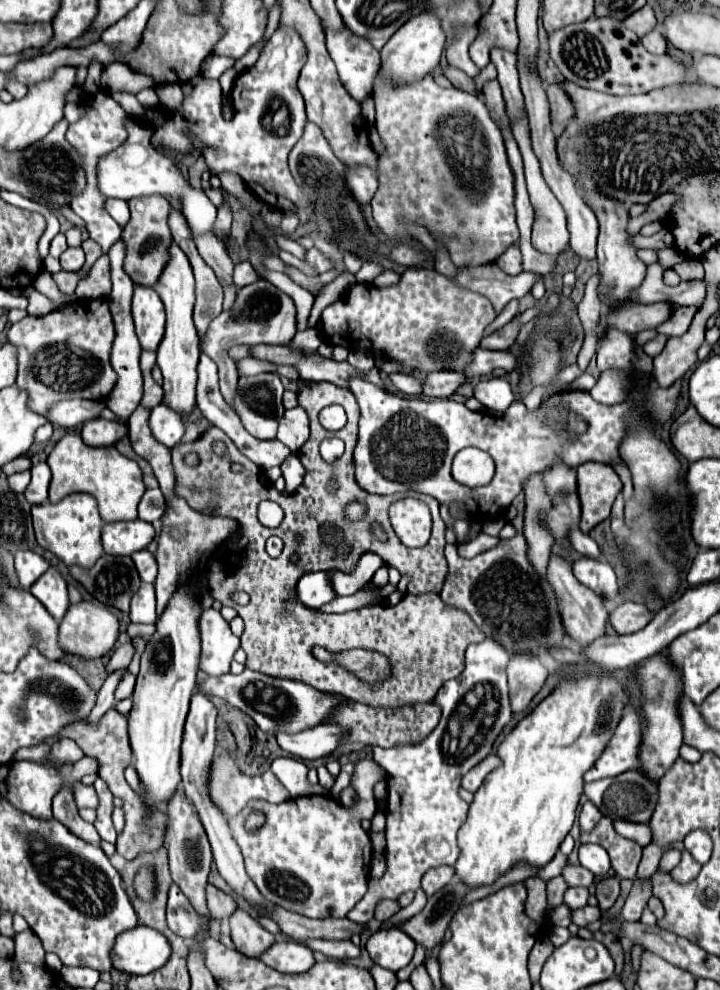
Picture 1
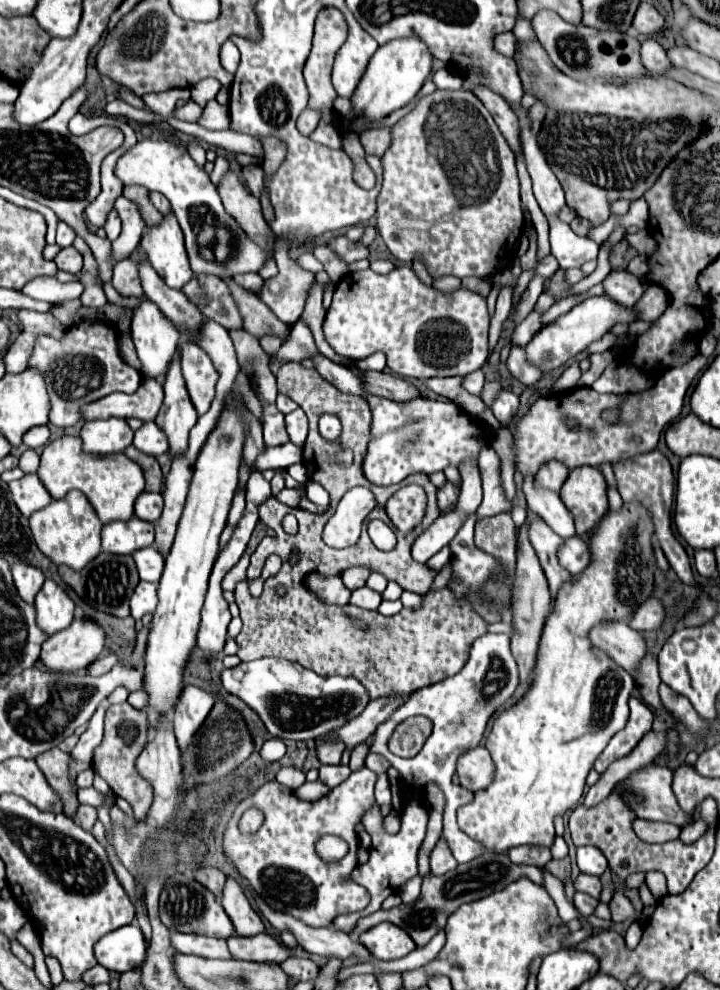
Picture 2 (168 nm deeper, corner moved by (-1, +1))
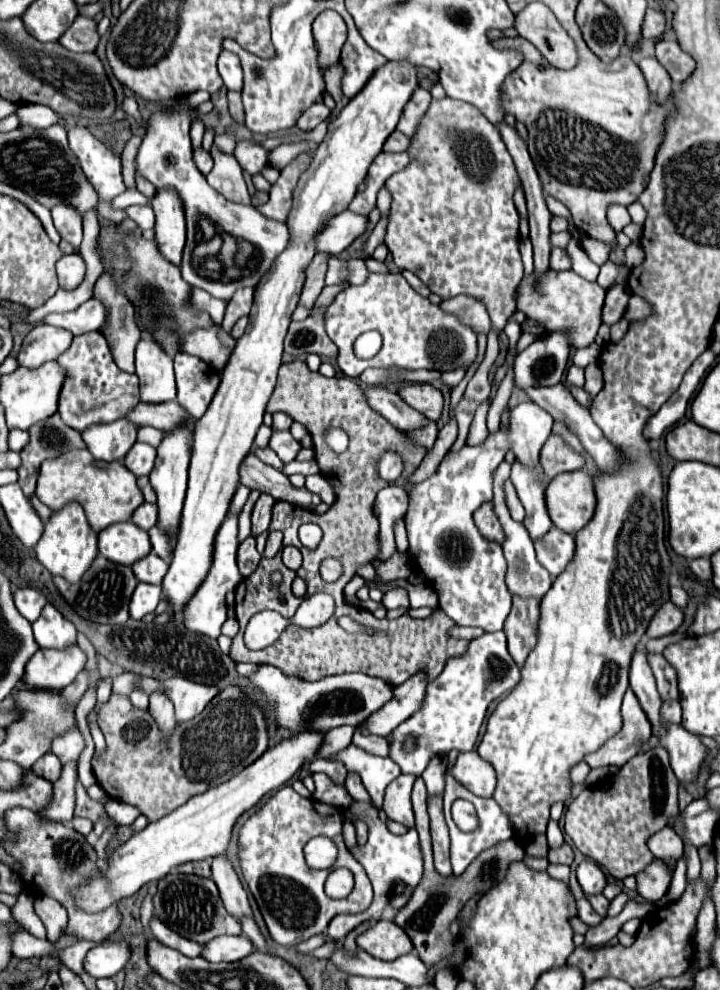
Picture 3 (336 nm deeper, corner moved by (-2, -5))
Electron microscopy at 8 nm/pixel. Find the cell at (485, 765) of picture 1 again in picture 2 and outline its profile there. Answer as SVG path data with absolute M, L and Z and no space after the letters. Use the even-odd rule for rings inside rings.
M477 746L471 752L465 752L457 762L457 774L461 786L471 792L487 788L487 784L491 784L493 770L495 766L485 746Z

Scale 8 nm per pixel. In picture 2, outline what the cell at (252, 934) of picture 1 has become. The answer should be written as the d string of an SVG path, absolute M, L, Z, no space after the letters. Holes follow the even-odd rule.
M227 878L223 890L223 908L239 936L255 936L265 932L261 916L251 908L249 900L243 894L243 888L233 878Z

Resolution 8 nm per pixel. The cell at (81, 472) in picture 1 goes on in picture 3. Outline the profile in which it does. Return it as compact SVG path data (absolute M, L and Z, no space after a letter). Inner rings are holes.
M74 450L44 462L40 468L36 496L52 512L60 510L68 502L78 502L94 532L100 532L110 524L130 520L132 512L144 502L144 496L136 486L136 476L122 462L98 462L88 450Z

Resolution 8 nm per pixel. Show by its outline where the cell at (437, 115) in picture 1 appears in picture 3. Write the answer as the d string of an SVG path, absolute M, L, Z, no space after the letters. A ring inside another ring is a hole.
M448 96L444 100L432 100L418 134L410 142L408 154L412 164L392 174L386 182L392 192L386 244L396 266L414 272L430 292L442 300L460 294L480 300L494 324L494 330L488 334L486 356L454 408L458 440L452 450L460 450L476 406L490 396L488 372L500 352L498 330L502 330L506 320L516 312L514 294L524 268L518 252L520 216L512 194L520 180L494 124L472 104Z

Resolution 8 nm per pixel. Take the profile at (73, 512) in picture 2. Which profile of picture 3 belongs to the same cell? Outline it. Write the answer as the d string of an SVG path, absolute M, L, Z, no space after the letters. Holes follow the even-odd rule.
M70 502L62 510L54 512L50 520L44 524L42 538L34 550L36 550L36 558L44 564L44 568L52 576L62 576L68 582L78 582L98 554L98 536L88 526L82 506L76 502Z

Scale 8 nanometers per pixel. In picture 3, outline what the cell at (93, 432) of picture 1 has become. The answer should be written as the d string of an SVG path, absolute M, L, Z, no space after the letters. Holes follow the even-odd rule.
M126 418L110 422L110 424L96 424L82 432L82 438L96 460L122 460L124 454L136 444L136 430L134 422Z

